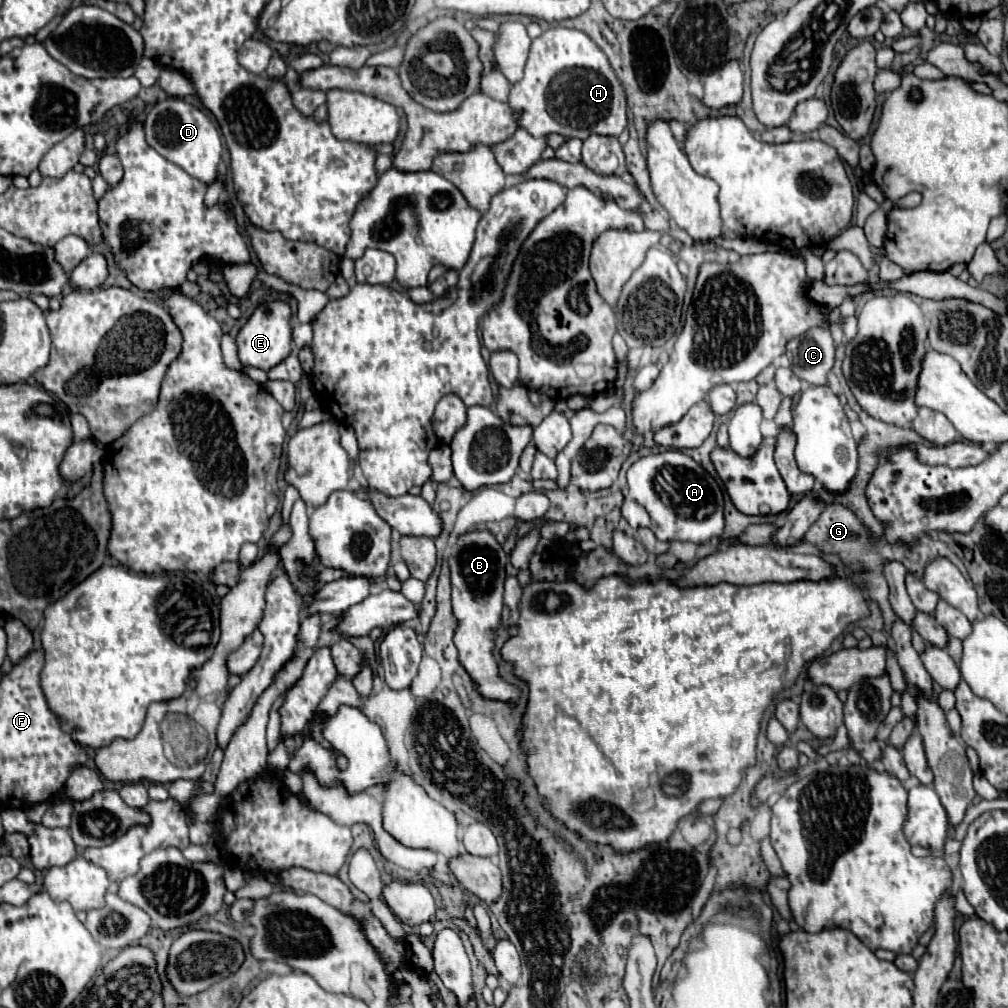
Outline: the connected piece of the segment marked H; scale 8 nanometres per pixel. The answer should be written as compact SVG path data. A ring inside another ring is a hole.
M550 27L532 41L524 77L514 83L508 103L524 111L520 125L534 137L550 133L578 139L592 133L618 137L628 123L626 95L606 53L578 29Z

